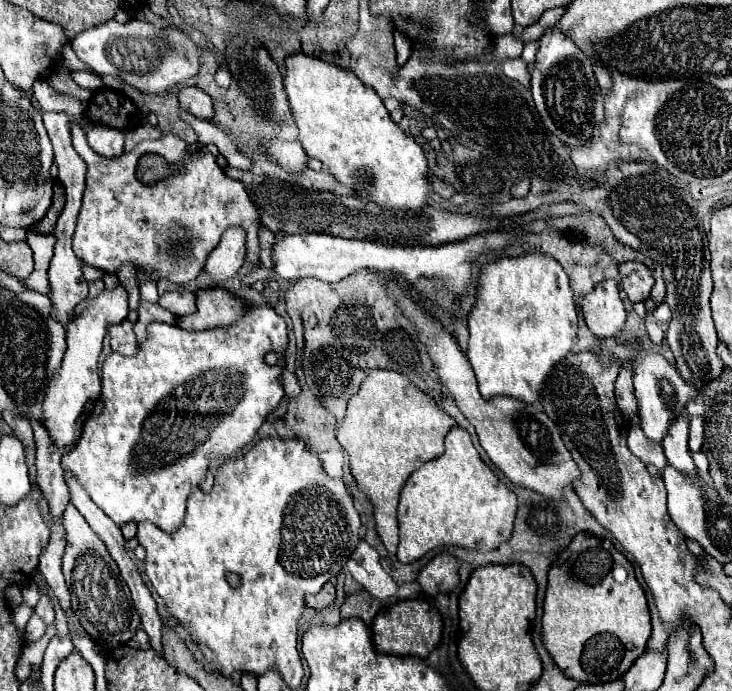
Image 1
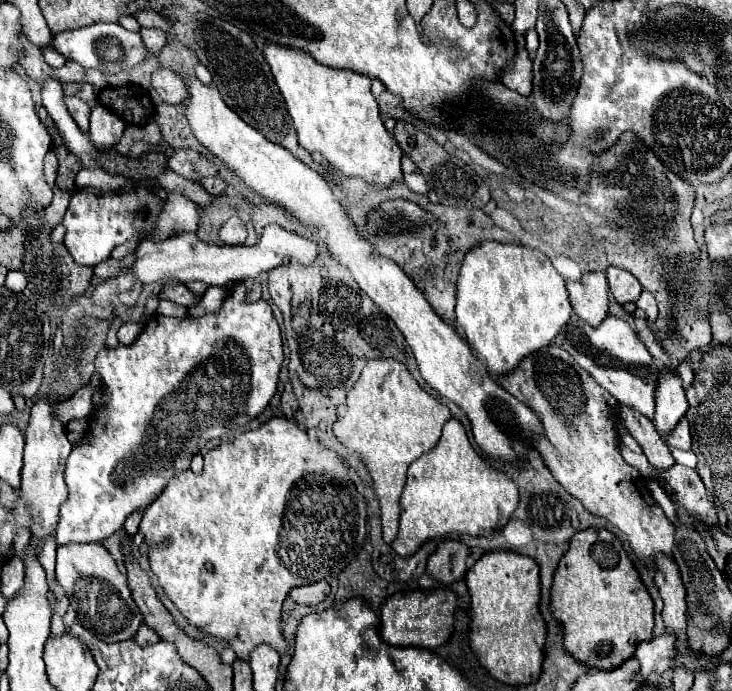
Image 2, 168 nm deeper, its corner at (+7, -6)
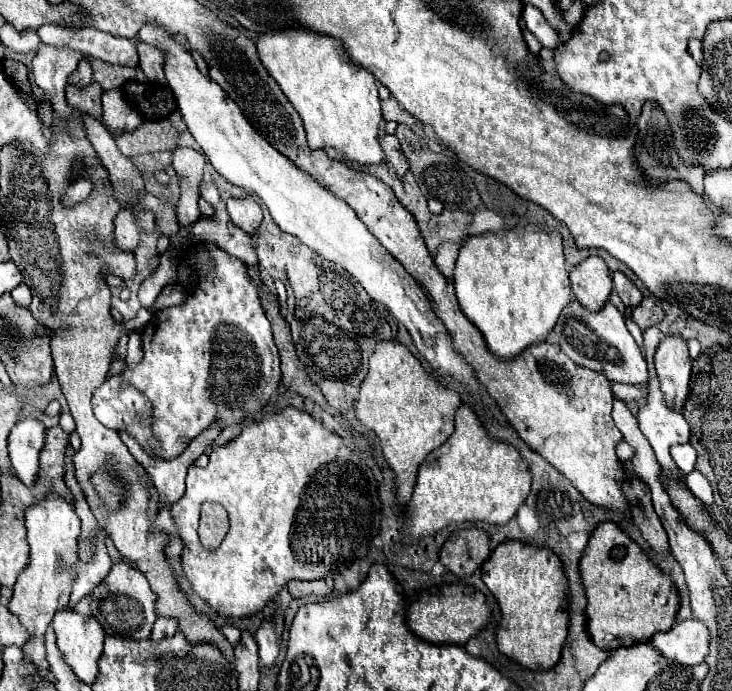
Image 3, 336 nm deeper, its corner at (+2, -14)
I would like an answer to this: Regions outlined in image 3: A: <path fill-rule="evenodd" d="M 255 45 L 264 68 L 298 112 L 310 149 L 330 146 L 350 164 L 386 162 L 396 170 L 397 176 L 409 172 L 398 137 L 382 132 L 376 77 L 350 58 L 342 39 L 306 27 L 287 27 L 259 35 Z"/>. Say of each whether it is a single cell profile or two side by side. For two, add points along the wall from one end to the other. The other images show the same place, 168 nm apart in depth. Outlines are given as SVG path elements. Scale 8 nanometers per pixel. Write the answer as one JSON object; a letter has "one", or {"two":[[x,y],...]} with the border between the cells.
{"A":{"two":[[381,131],[378,134],[378,140],[385,156],[385,161]]}}

